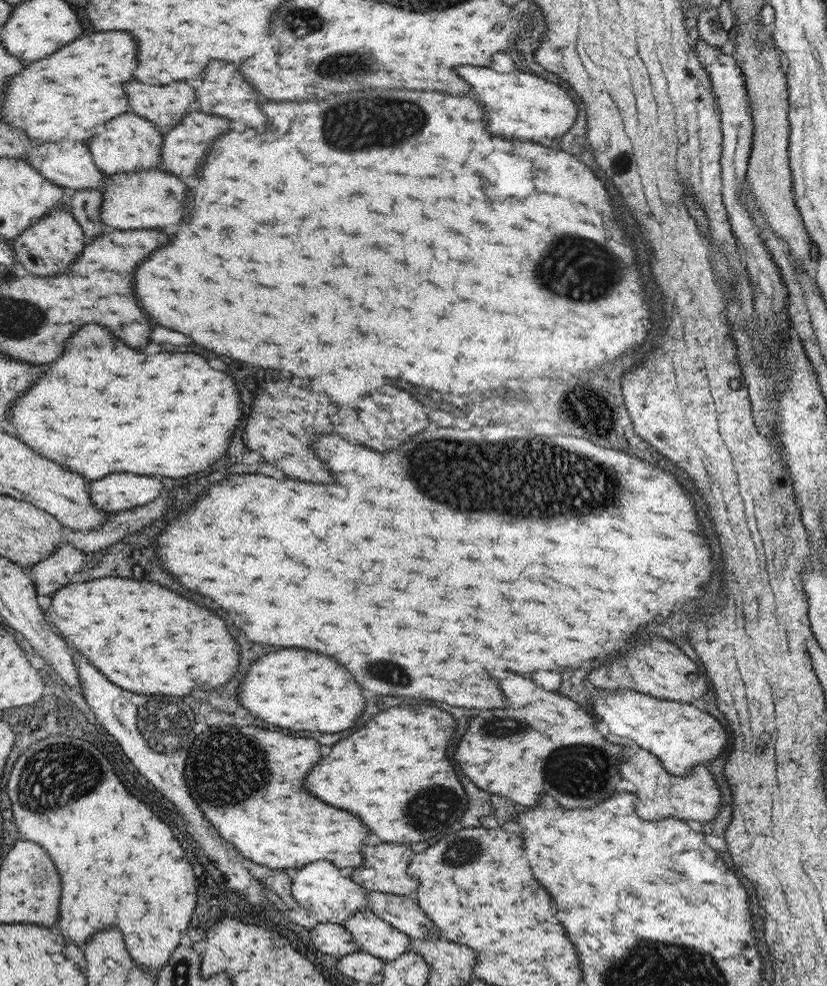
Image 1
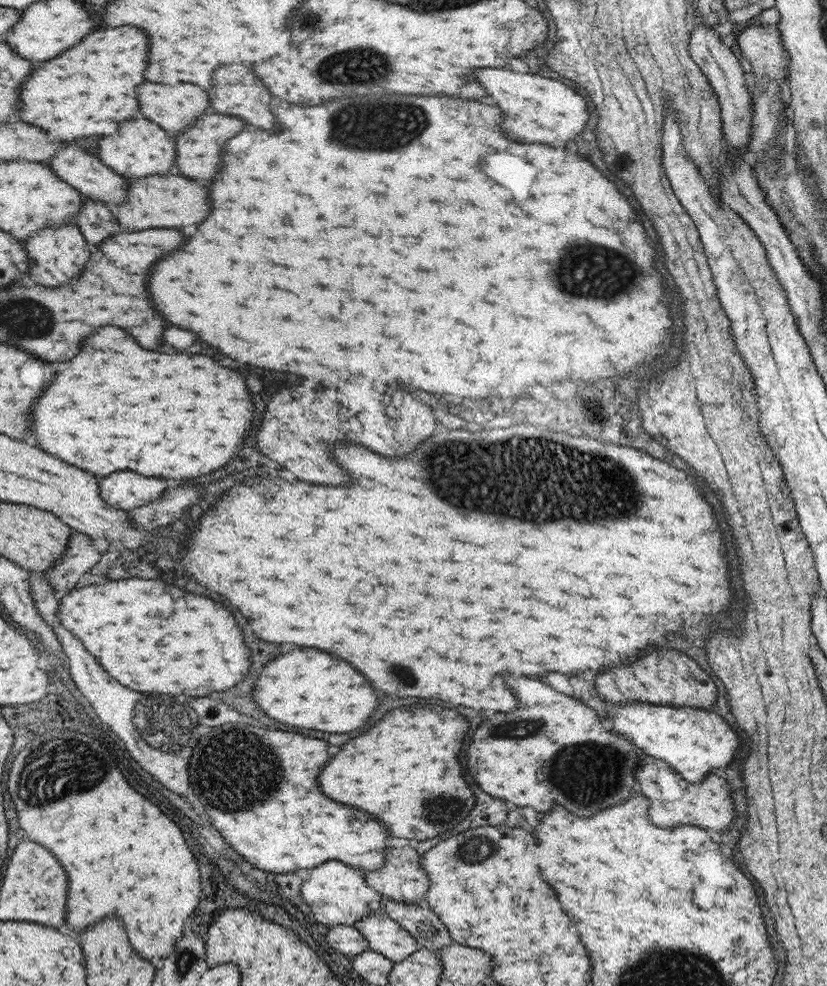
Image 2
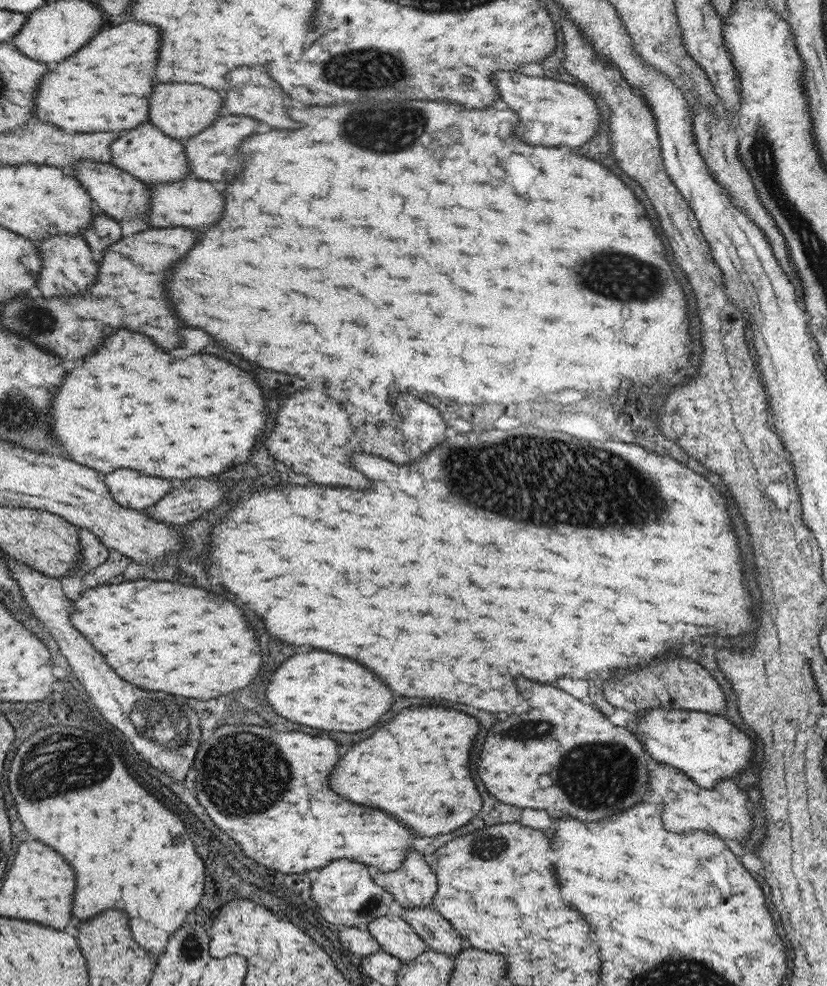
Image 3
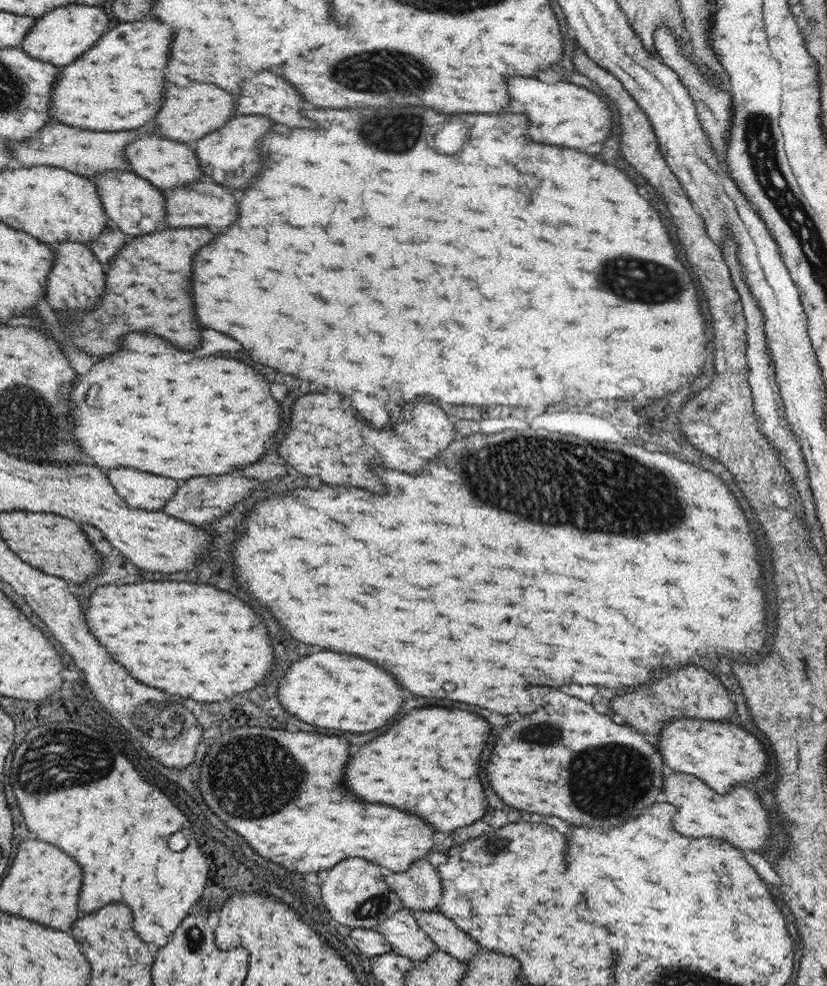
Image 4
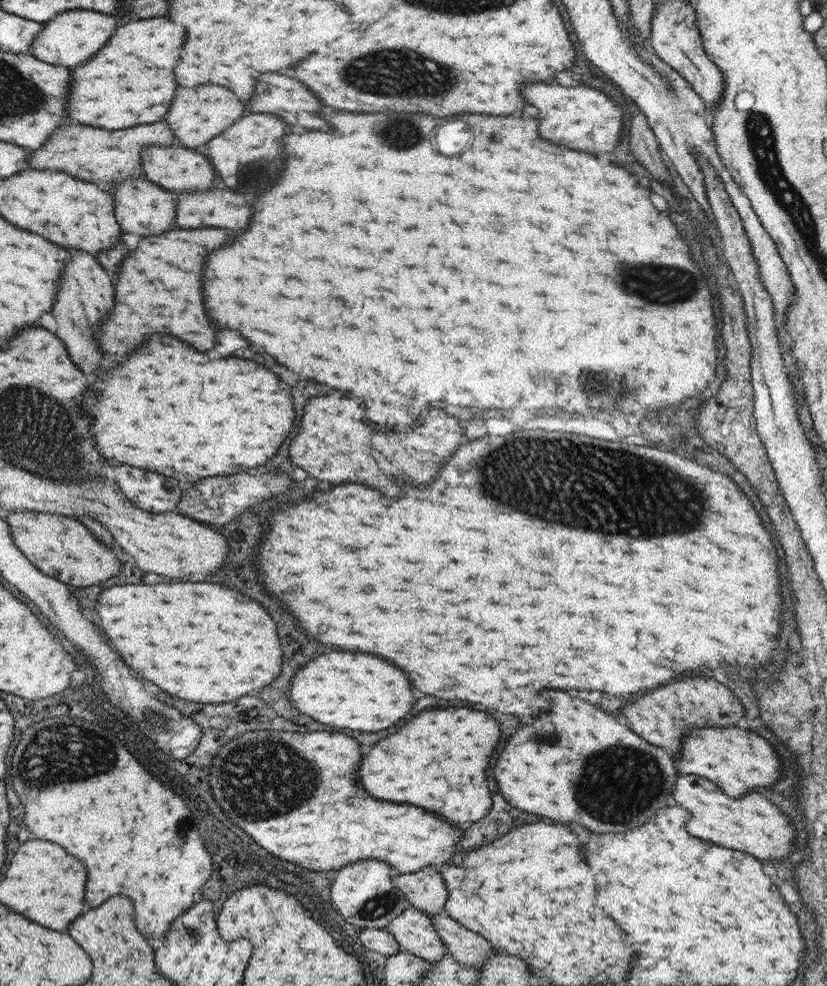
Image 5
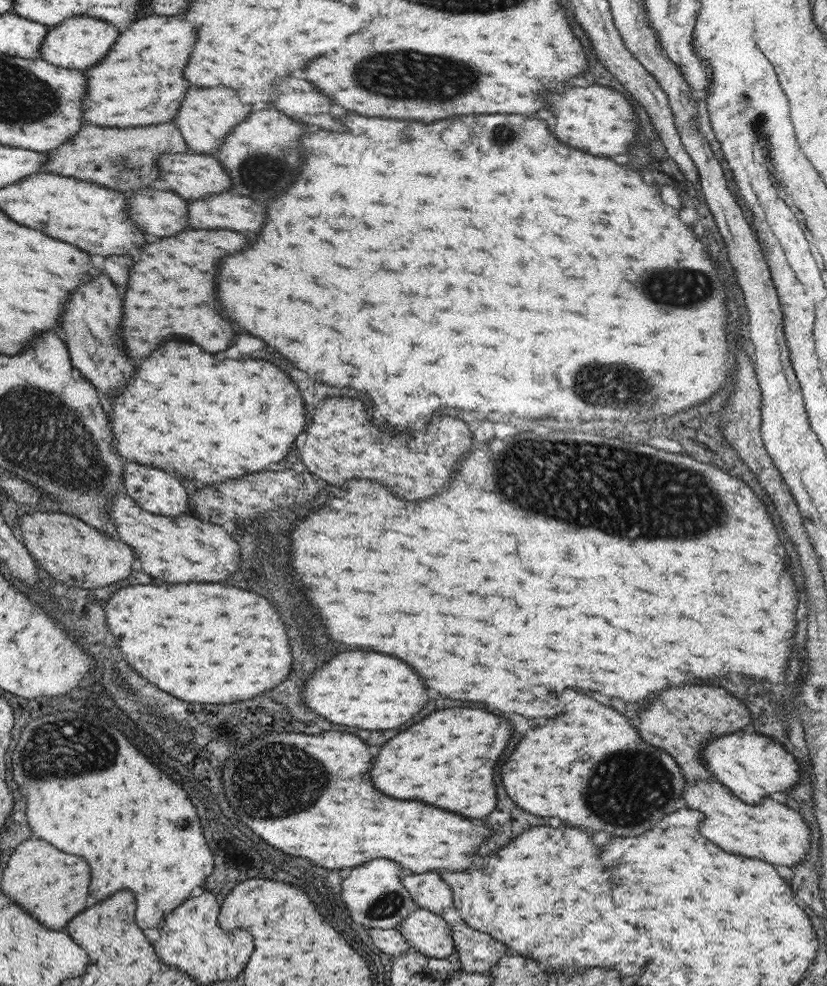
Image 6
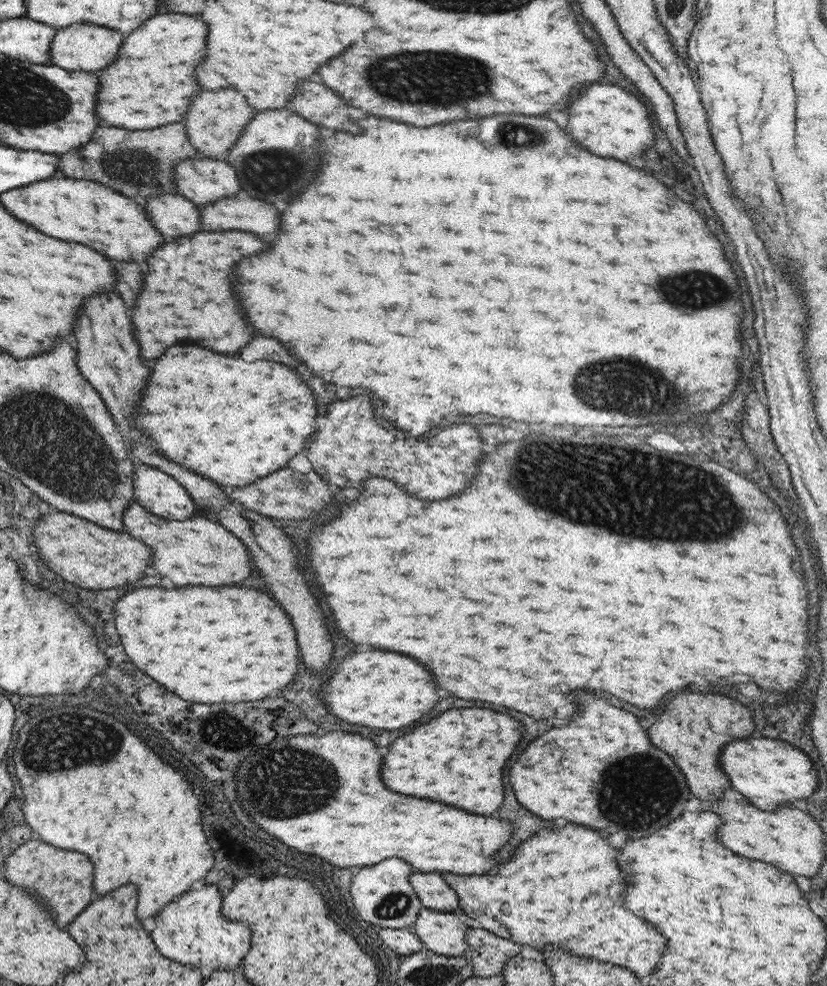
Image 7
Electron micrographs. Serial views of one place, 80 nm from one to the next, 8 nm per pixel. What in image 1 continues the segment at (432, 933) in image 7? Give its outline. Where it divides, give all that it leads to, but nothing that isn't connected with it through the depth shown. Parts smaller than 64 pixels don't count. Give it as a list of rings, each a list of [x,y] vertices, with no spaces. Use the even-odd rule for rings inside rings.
[[[362,910],[353,912],[342,926],[358,943],[358,951],[390,961],[409,950],[411,938],[388,923],[372,911]]]

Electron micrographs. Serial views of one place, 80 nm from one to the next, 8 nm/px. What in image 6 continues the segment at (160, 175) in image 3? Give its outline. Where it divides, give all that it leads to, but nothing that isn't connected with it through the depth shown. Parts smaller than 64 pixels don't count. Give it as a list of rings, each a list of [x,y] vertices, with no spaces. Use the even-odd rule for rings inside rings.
[[[163,152],[157,161],[157,167],[161,173],[161,186],[167,190],[178,193],[185,201],[206,198],[210,194],[220,194],[230,190],[232,179],[229,172],[226,172],[224,165],[214,155],[191,152],[182,154]]]

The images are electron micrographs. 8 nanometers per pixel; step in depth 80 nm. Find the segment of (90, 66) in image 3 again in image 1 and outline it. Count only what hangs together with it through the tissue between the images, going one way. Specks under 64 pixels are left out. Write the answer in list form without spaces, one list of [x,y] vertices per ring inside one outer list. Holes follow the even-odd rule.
[[[96,32],[96,34],[84,36],[82,40],[74,40],[74,44],[70,44],[70,48],[62,48],[62,52],[54,52],[54,56],[50,56],[50,58],[46,58],[46,60],[34,62],[32,66],[26,68],[26,72],[22,72],[22,76],[14,76],[14,84],[10,84],[10,92],[6,92],[6,108],[2,108],[2,118],[4,118],[8,124],[12,124],[14,128],[22,128],[24,132],[30,132],[30,136],[21,137],[32,138],[32,141],[53,142],[56,140],[70,139],[73,141],[87,142],[98,132],[102,132],[104,126],[106,126],[112,118],[128,112],[130,100],[128,100],[122,84],[130,82],[130,78],[134,76],[136,66],[138,66],[138,60],[136,60],[136,40],[134,40],[132,34],[128,34],[128,32]]]

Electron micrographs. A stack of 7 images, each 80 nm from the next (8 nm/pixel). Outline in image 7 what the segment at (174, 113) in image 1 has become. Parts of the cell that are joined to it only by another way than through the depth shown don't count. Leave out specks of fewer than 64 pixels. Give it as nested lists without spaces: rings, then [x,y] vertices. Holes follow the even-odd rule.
[[[216,90],[216,92],[200,92],[198,100],[194,100],[194,112],[190,112],[190,120],[184,120],[189,140],[203,157],[224,159],[231,148],[239,142],[245,127],[253,119],[256,112],[246,104],[244,96],[236,90]]]

